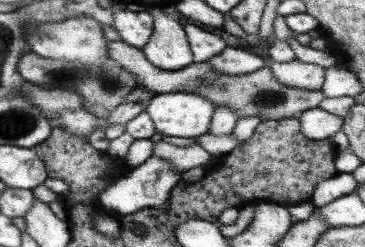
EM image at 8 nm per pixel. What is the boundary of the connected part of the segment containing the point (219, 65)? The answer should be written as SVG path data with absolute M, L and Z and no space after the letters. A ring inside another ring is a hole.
M225 46L221 53L211 57L209 61L204 63L211 66L213 72L225 76L241 77L245 73L253 73L264 68L264 61L259 55L249 52L251 51Z

